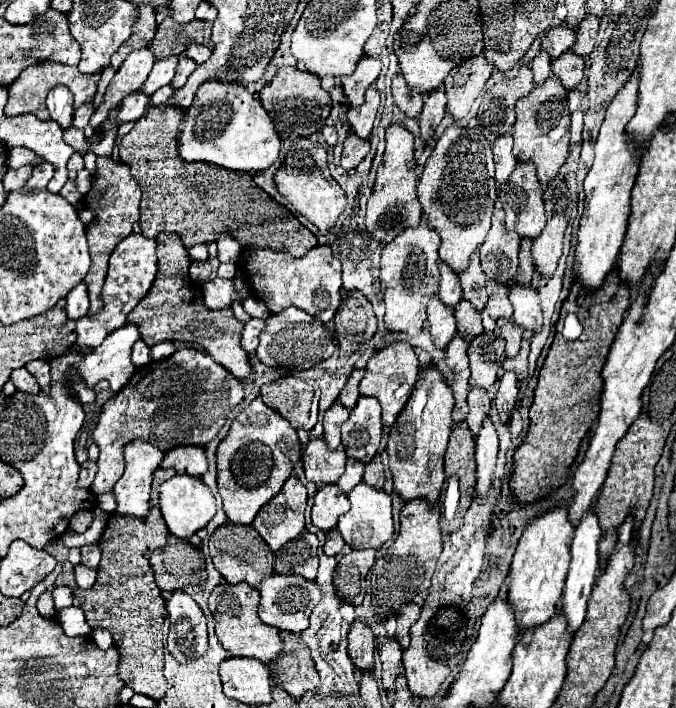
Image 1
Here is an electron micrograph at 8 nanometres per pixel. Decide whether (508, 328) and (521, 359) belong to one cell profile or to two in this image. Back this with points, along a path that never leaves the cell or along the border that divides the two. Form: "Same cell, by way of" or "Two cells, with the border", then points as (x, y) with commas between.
Two cells, with the border (506, 358), (513, 359), (513, 357), (516, 357), (519, 354), (522, 336), (524, 336), (525, 333)

